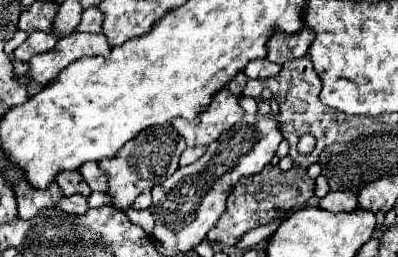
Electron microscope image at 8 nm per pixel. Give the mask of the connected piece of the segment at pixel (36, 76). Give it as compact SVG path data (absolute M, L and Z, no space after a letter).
M72 33L68 37L58 39L56 47L32 57L28 61L30 69L26 73L26 79L32 79L40 85L50 83L52 77L56 77L64 67L74 63L80 57L94 57L110 55L110 45L104 39L104 35L94 33Z

